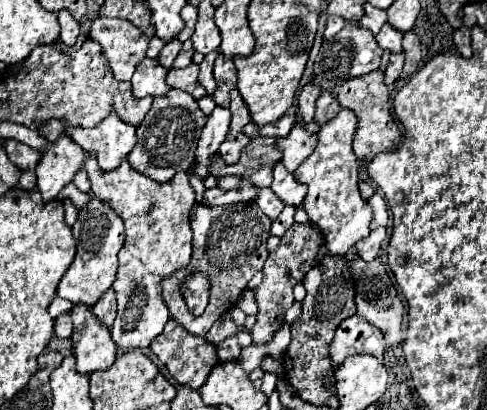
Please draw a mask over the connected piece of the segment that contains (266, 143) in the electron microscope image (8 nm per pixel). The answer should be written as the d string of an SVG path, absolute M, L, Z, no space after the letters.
M254 137L242 151L242 157L236 165L226 167L226 163L222 163L222 157L216 155L210 173L214 177L224 177L224 175L250 177L256 171L260 171L260 187L268 187L272 181L272 167L280 159L282 151L278 149L274 137Z

